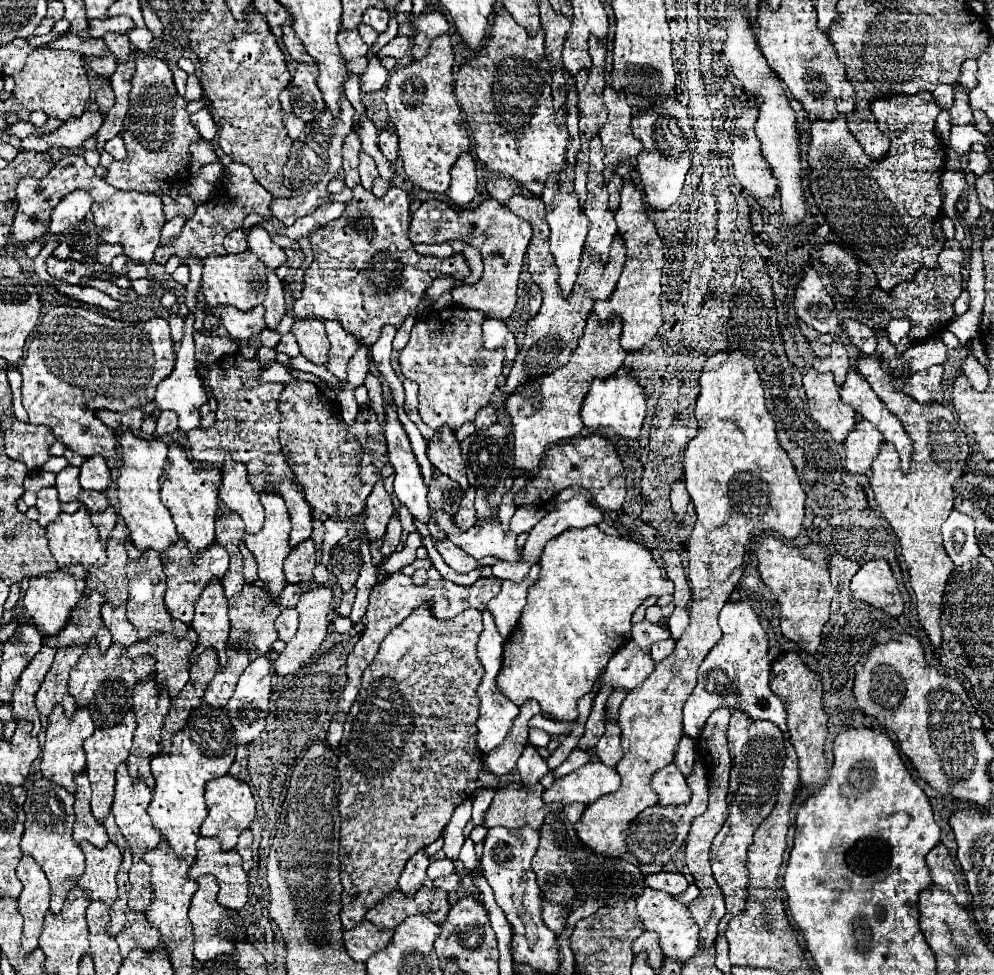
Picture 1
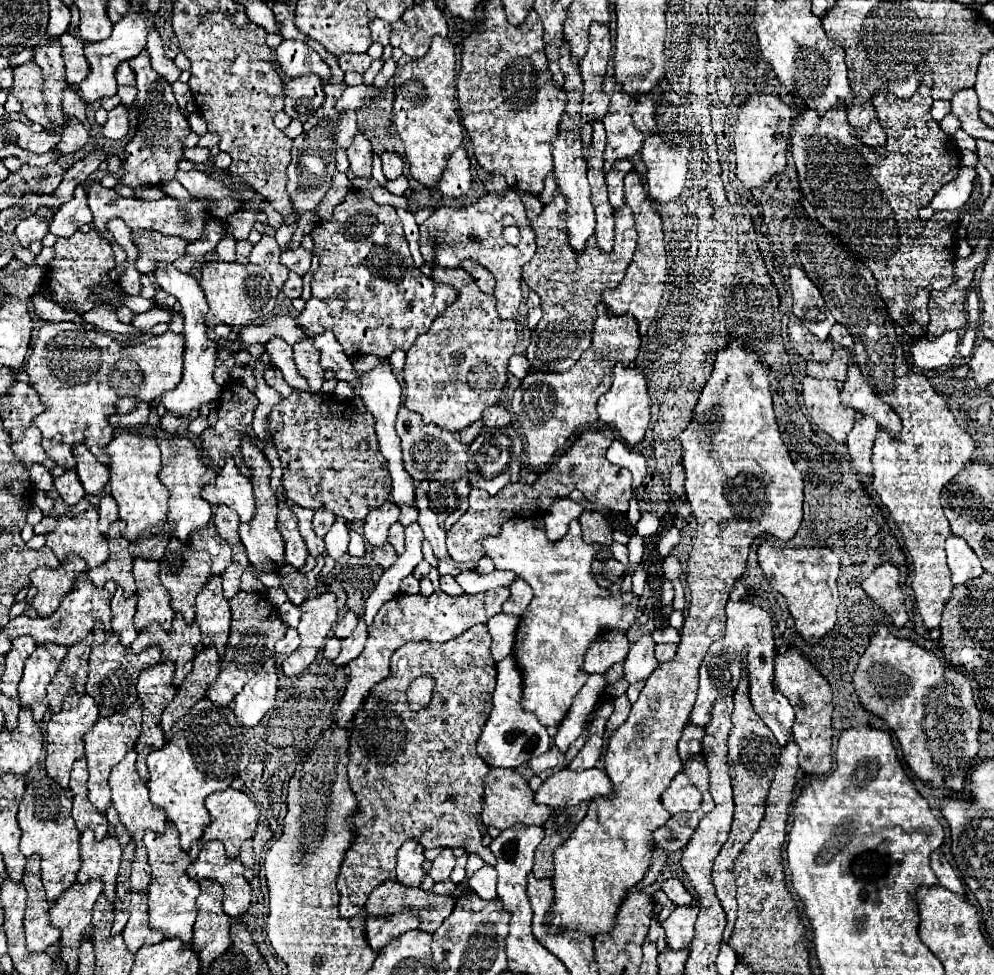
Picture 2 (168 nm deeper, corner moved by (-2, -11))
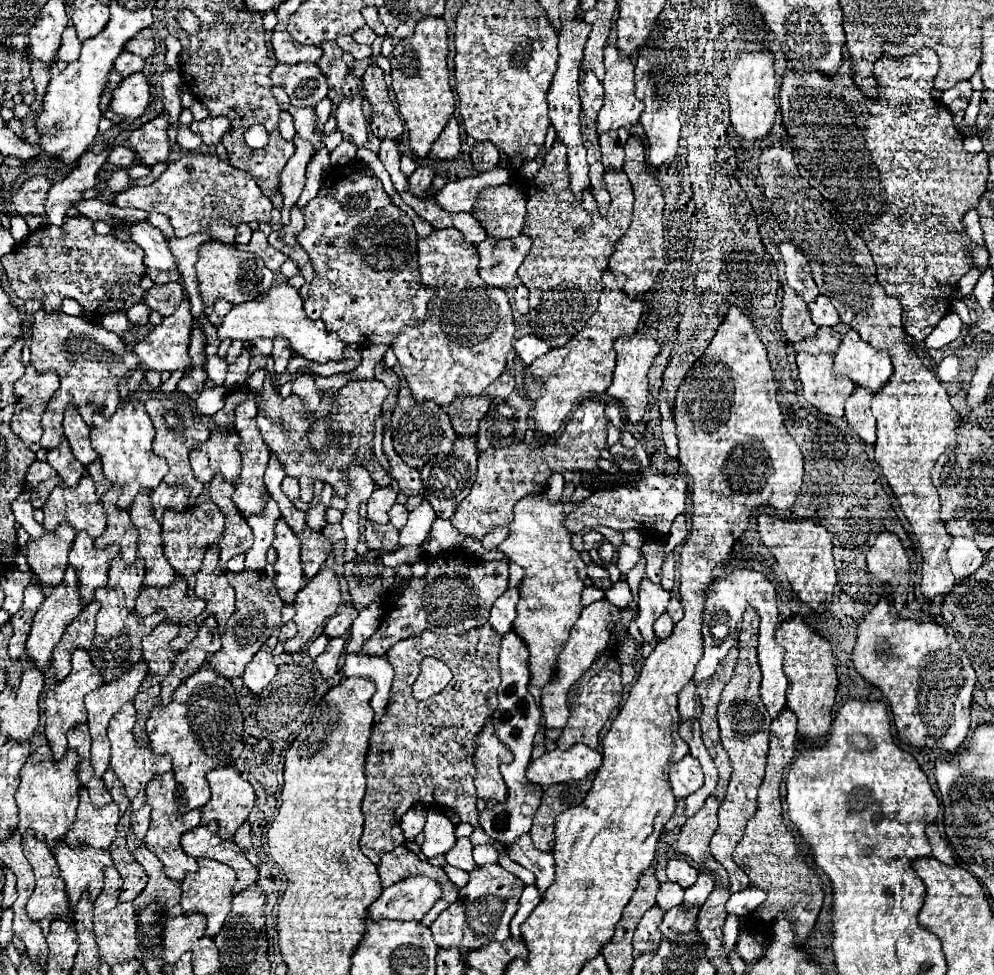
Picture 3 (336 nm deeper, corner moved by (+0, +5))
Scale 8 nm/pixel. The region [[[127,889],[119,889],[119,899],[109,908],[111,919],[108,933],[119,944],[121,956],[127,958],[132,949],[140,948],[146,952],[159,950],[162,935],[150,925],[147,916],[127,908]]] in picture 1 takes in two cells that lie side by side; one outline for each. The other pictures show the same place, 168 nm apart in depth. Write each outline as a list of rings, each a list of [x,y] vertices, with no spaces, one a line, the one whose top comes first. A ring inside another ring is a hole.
[[[119,889],[119,899],[117,899],[115,904],[109,908],[111,923],[109,923],[108,933],[112,937],[116,937],[117,934],[120,933],[121,929],[125,926],[125,922],[127,921],[127,897],[129,897],[127,889]]]
[[[128,909],[126,918],[125,926],[115,937],[123,958],[127,958],[135,947],[146,952],[159,950],[162,946],[162,935],[150,925],[145,914]]]

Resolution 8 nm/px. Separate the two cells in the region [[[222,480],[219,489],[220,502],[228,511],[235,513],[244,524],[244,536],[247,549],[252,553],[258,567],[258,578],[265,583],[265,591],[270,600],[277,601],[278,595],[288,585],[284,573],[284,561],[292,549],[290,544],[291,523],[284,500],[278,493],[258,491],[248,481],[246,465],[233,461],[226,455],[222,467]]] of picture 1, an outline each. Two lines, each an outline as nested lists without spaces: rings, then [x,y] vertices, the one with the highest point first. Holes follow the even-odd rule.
[[[226,455],[221,472],[220,502],[228,511],[241,517],[244,533],[260,533],[265,523],[265,510],[260,501],[260,491],[249,484],[246,465]]]
[[[260,492],[260,501],[265,510],[265,523],[260,533],[244,534],[242,541],[252,553],[258,567],[258,578],[265,583],[265,591],[270,600],[277,601],[278,595],[288,585],[284,573],[284,561],[292,549],[290,544],[291,523],[284,500],[278,493]]]

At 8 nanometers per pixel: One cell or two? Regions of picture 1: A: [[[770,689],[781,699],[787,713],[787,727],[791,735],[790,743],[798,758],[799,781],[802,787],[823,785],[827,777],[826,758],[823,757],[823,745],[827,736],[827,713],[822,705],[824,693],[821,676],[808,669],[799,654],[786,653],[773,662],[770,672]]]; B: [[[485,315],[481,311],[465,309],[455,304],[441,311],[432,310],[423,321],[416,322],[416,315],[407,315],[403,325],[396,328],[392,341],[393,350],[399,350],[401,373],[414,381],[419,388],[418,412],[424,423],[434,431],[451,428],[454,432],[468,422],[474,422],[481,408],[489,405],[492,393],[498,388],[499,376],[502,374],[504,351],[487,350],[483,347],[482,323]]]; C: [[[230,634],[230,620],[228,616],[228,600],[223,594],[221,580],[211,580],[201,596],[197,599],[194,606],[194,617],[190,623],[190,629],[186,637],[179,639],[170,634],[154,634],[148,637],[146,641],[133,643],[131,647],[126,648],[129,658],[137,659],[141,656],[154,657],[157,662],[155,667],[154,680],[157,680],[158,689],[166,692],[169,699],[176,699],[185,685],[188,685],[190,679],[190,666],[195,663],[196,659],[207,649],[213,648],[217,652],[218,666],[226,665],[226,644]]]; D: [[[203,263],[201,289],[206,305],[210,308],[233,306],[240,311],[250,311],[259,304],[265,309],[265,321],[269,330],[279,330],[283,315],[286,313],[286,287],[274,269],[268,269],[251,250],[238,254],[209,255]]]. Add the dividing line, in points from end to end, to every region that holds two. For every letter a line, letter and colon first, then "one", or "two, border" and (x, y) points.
A: one
B: two, border (415, 321), (409, 333), (409, 338), (400, 352)
C: two, border (190, 628), (197, 636), (189, 657), (191, 664)
D: two, border (268, 269), (265, 272), (266, 290), (262, 300), (263, 303)

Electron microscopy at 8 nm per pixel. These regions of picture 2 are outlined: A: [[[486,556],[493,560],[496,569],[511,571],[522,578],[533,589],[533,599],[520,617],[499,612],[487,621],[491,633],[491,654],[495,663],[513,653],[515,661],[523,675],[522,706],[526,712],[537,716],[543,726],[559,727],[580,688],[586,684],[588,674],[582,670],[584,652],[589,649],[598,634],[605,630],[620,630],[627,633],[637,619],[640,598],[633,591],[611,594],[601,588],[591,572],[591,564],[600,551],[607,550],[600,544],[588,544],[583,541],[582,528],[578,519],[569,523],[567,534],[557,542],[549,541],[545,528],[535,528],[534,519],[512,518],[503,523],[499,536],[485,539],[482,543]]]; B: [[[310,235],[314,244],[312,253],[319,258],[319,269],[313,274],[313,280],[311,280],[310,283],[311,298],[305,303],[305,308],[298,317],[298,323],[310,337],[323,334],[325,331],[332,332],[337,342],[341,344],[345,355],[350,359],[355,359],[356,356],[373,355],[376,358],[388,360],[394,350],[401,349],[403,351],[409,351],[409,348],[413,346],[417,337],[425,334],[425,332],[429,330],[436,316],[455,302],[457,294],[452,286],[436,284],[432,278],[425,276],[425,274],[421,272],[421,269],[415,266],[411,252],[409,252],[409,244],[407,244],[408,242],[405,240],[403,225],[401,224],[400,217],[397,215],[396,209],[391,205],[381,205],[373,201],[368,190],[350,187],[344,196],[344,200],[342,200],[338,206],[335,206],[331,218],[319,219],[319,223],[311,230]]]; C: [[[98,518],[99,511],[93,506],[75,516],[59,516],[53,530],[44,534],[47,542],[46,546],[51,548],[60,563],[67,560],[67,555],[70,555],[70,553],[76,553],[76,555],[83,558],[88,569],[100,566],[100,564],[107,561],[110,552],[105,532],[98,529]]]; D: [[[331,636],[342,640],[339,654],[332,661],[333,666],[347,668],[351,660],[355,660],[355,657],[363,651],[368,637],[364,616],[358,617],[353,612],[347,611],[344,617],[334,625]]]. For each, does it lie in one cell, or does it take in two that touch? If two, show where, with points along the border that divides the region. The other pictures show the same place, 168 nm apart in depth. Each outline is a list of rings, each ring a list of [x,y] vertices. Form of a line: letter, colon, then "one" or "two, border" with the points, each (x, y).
A: two, border (518, 617), (515, 635), (512, 652)
B: one
C: one
D: two, border (358, 617), (352, 632), (342, 640)

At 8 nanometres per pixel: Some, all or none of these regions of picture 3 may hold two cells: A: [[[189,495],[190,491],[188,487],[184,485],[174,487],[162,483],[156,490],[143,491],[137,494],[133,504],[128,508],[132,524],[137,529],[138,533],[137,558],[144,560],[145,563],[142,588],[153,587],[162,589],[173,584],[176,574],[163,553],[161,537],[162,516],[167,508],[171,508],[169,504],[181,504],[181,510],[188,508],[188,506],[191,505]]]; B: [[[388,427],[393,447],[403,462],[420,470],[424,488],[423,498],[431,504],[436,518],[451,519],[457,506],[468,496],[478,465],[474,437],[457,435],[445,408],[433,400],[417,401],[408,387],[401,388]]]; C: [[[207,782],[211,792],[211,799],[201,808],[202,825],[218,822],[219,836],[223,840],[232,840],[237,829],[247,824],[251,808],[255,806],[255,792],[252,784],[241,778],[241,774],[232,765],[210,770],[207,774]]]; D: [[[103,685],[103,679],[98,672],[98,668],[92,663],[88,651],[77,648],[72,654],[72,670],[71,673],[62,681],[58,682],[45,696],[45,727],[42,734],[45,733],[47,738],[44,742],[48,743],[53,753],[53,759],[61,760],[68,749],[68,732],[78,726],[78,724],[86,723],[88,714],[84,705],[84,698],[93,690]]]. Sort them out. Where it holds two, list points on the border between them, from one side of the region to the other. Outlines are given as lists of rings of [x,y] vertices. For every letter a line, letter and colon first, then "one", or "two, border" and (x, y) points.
A: two, border (150, 491), (149, 498), (153, 516), (161, 523)
B: two, border (458, 435), (453, 441), (450, 451), (434, 455), (419, 469)
C: one
D: one

